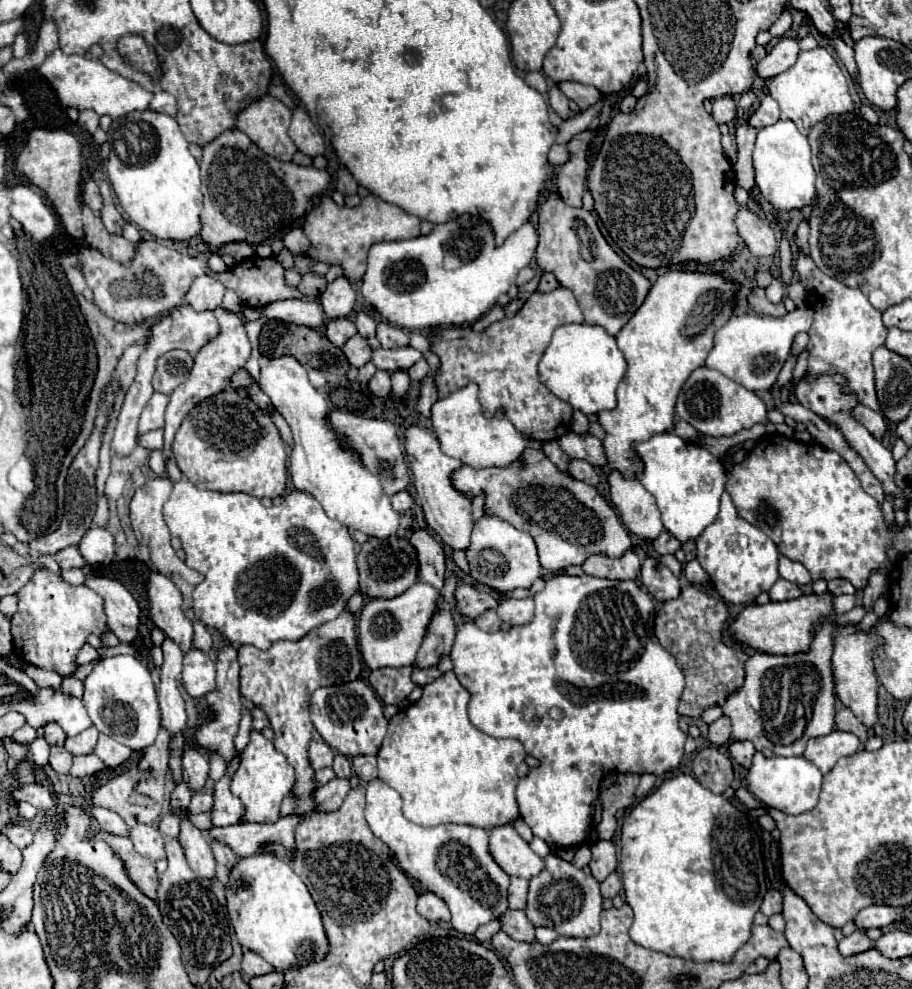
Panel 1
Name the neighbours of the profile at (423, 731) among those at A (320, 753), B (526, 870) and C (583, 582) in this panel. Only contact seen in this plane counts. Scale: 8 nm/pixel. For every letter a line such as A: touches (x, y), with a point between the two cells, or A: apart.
A: apart
B: touches (500, 825)
C: touches (477, 727)

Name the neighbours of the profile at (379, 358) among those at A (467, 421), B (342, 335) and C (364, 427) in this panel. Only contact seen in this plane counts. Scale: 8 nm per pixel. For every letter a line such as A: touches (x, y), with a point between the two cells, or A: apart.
A: apart
B: apart
C: apart

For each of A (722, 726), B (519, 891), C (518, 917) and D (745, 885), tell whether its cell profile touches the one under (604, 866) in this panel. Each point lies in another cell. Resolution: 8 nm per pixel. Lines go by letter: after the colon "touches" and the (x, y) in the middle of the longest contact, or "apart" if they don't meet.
A: apart
B: apart
C: apart
D: touches (618, 858)

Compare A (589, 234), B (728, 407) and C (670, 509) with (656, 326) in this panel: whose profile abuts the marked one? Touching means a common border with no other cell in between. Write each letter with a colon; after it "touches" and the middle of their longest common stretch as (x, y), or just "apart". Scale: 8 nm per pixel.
A: touches (634, 312)
B: touches (681, 387)
C: touches (643, 441)

